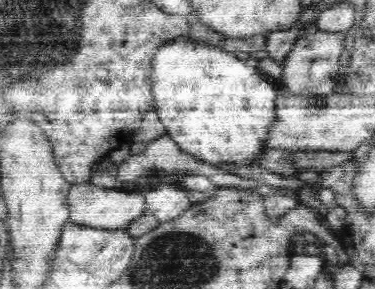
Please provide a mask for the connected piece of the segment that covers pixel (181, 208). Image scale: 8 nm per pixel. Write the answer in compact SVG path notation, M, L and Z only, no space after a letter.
M165 183L145 193L145 205L160 222L166 222L179 217L192 203L187 191Z

